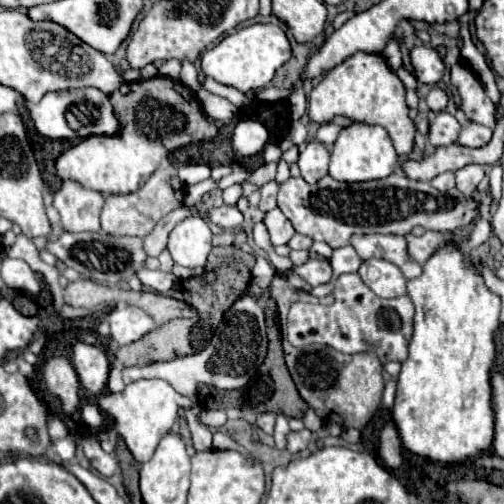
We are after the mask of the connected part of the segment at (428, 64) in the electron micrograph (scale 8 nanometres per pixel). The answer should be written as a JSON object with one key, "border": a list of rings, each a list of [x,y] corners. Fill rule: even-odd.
{"border":[[[415,47],[411,51],[411,63],[415,67],[415,77],[421,83],[435,85],[445,75],[445,63],[443,63],[443,59],[439,57],[437,51],[433,51],[429,47]]]}

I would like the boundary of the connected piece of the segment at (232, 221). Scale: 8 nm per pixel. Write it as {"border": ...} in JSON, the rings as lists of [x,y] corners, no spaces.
{"border":[[[223,205],[209,209],[209,219],[221,229],[237,229],[243,223],[243,213],[237,209],[237,205]]]}

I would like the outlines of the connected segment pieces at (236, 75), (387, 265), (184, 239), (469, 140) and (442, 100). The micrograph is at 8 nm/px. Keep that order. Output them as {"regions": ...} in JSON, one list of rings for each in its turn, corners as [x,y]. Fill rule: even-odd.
{"regions":[[[[255,23],[227,35],[219,45],[205,51],[201,57],[201,67],[207,77],[223,85],[231,85],[243,93],[263,89],[275,75],[275,71],[291,59],[291,45],[285,31],[273,23]]],[[[367,259],[359,267],[359,275],[363,283],[371,287],[373,293],[379,297],[397,297],[407,293],[407,279],[403,277],[403,271],[391,261]]],[[[187,217],[169,233],[169,253],[181,267],[203,267],[211,251],[213,233],[209,225],[199,217]]],[[[469,123],[467,127],[461,129],[457,143],[465,147],[483,147],[491,141],[491,133],[493,131],[489,127],[483,127],[479,123]]],[[[433,87],[431,91],[429,91],[429,95],[427,95],[427,105],[429,105],[429,109],[431,111],[435,111],[435,113],[439,113],[439,111],[443,111],[445,109],[445,105],[447,105],[447,93],[443,91],[443,89],[439,89],[439,87]]]]}

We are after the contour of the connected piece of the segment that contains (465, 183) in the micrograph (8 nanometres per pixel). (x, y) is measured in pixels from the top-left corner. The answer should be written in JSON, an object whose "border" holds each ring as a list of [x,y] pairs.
{"border":[[[465,165],[463,169],[455,171],[457,177],[457,187],[461,189],[461,193],[465,197],[471,197],[479,185],[479,181],[483,179],[483,167],[481,165]]]}

